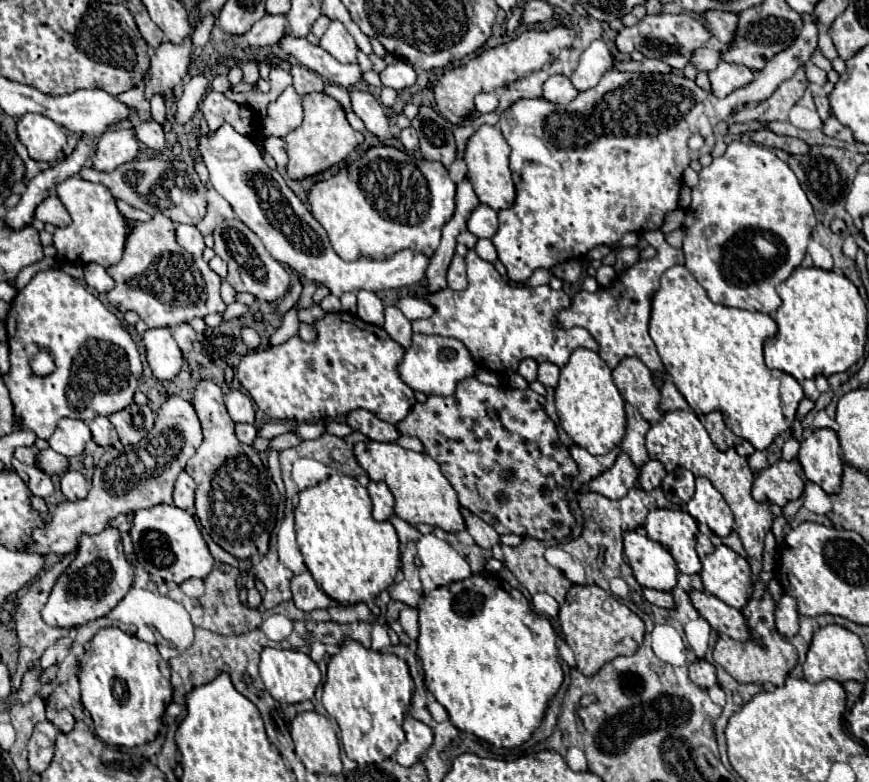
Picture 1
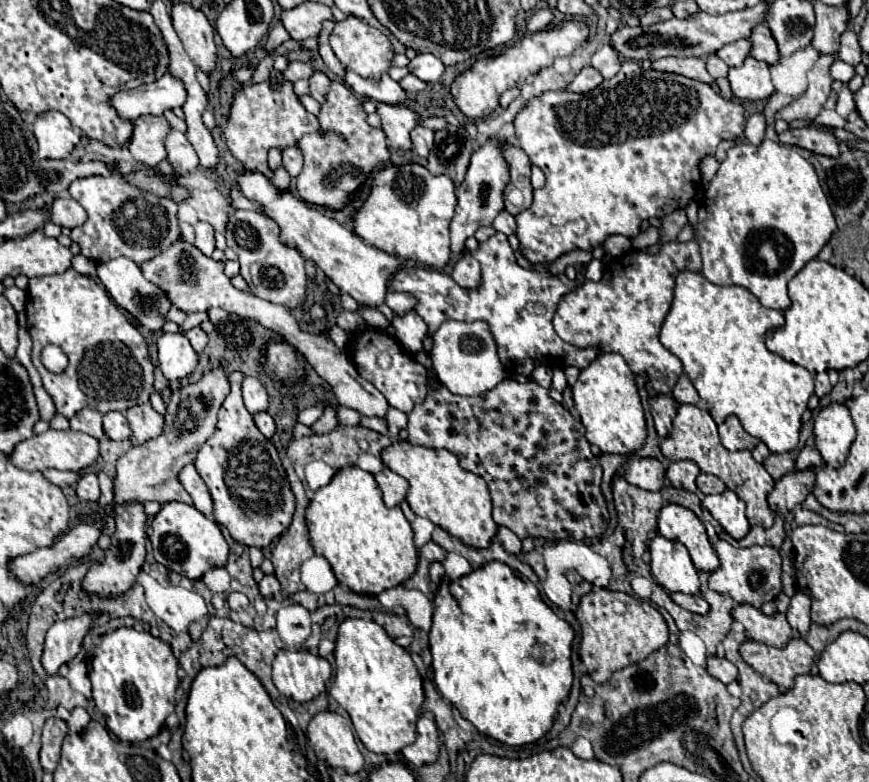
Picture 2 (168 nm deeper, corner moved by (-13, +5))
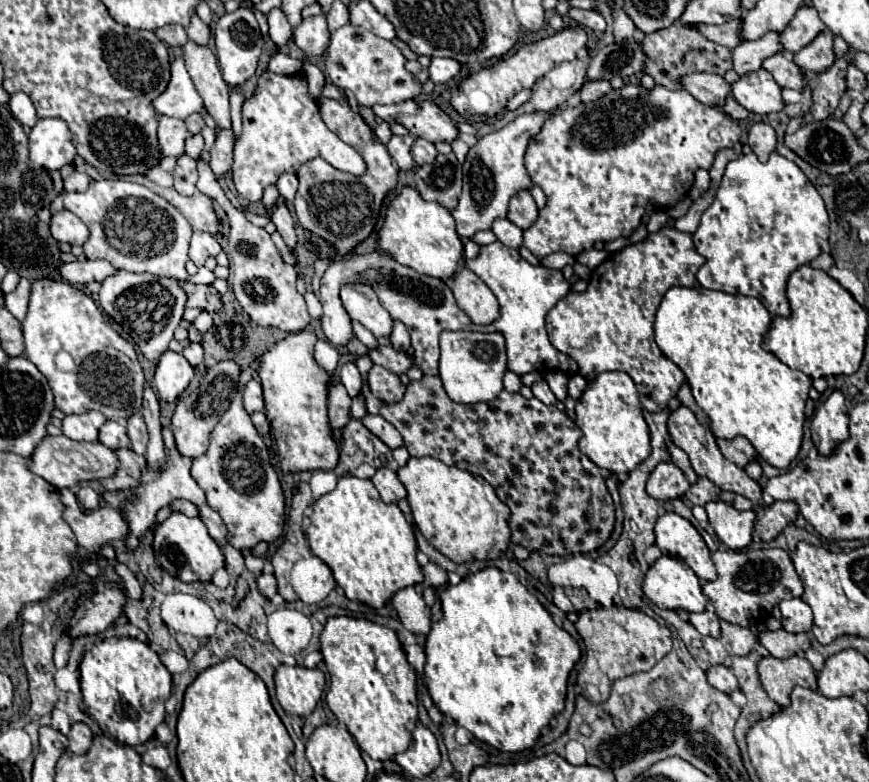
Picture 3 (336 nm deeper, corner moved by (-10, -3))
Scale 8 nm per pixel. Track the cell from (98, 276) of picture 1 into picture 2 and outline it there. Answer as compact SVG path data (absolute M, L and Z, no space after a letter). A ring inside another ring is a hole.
M115 258L115 260L109 260L109 262L101 262L97 264L97 274L99 274L99 280L103 282L103 286L107 288L109 296L115 300L115 304L123 310L127 310L131 316L137 318L137 322L147 328L149 332L163 332L163 324L167 322L167 312L173 308L173 304L169 302L169 298L165 298L165 292L149 282L143 272L141 272L141 266L129 258Z

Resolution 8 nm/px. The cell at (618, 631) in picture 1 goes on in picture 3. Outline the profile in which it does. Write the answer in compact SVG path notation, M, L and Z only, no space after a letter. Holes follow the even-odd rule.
M624 606L584 610L578 616L576 630L586 646L586 662L578 672L578 684L584 688L584 696L592 704L602 704L608 698L614 680L650 670L672 650L670 630L664 624L658 624L640 610Z

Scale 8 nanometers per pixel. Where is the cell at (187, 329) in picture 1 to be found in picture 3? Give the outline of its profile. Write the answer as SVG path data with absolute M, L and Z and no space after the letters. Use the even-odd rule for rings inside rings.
M198 342L188 344L182 354L184 354L184 358L186 358L194 368L196 368L198 364L202 364L202 360L204 360L204 352L202 352L202 346L200 346Z

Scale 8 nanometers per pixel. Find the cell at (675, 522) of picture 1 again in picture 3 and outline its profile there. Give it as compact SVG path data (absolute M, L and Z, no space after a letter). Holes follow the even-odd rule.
M666 512L658 518L654 532L658 548L670 556L684 560L702 582L716 578L710 550L698 530L686 518L674 512Z

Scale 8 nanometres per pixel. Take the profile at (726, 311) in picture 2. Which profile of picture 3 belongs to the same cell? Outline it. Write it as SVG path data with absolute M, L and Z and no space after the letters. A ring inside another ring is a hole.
M670 288L656 314L654 334L658 348L686 374L696 404L708 414L710 428L718 438L746 436L762 460L776 468L788 468L796 458L804 436L804 406L812 380L800 370L790 370L774 354L762 350L762 338L772 326L772 314L758 298L726 294L706 288Z

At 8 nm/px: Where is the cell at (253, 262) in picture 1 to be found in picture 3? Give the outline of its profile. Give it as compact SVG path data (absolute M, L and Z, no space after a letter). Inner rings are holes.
M198 158L196 162L198 162L198 174L200 174L196 188L202 194L218 200L218 204L226 210L226 216L230 222L230 236L228 236L226 254L228 254L232 270L234 270L232 290L234 290L240 306L256 324L276 326L282 332L304 330L310 324L310 314L308 314L304 296L298 294L298 290L296 290L296 268L282 260L280 250L276 248L276 244L272 242L270 234L264 228L254 226L238 208L234 208L230 204L230 200L226 198L210 164L202 158Z

